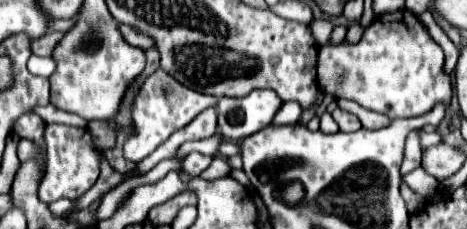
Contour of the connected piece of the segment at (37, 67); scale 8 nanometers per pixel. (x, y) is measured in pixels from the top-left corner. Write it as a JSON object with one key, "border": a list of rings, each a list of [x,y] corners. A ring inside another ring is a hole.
{"border":[[[32,55],[28,59],[28,71],[34,73],[34,75],[40,75],[40,77],[50,77],[54,73],[56,65],[52,59],[44,59],[44,57],[36,57]]]}

